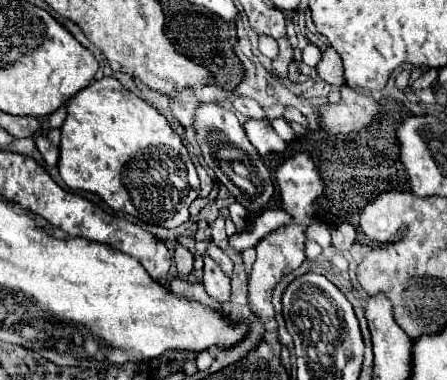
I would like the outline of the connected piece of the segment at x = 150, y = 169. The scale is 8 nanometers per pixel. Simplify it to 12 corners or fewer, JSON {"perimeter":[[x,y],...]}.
{"perimeter":[[103,77],[67,101],[59,175],[175,229],[199,175],[169,121]]}

